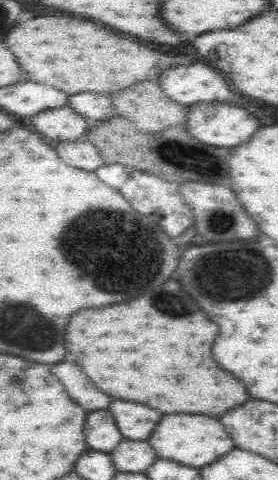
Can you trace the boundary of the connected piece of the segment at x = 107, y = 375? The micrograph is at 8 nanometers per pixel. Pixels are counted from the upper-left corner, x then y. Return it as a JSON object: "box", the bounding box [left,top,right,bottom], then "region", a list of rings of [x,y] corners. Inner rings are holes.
{"box":[64,286,246,416],"region":[[[158,286],[126,304],[74,312],[66,324],[64,346],[82,374],[88,376],[98,390],[110,396],[110,400],[132,400],[146,406],[170,404],[148,406],[162,414],[188,412],[218,416],[228,412],[228,408],[242,404],[246,400],[246,390],[210,358],[216,334],[216,324],[208,318],[192,322],[186,318],[182,304]]]}

